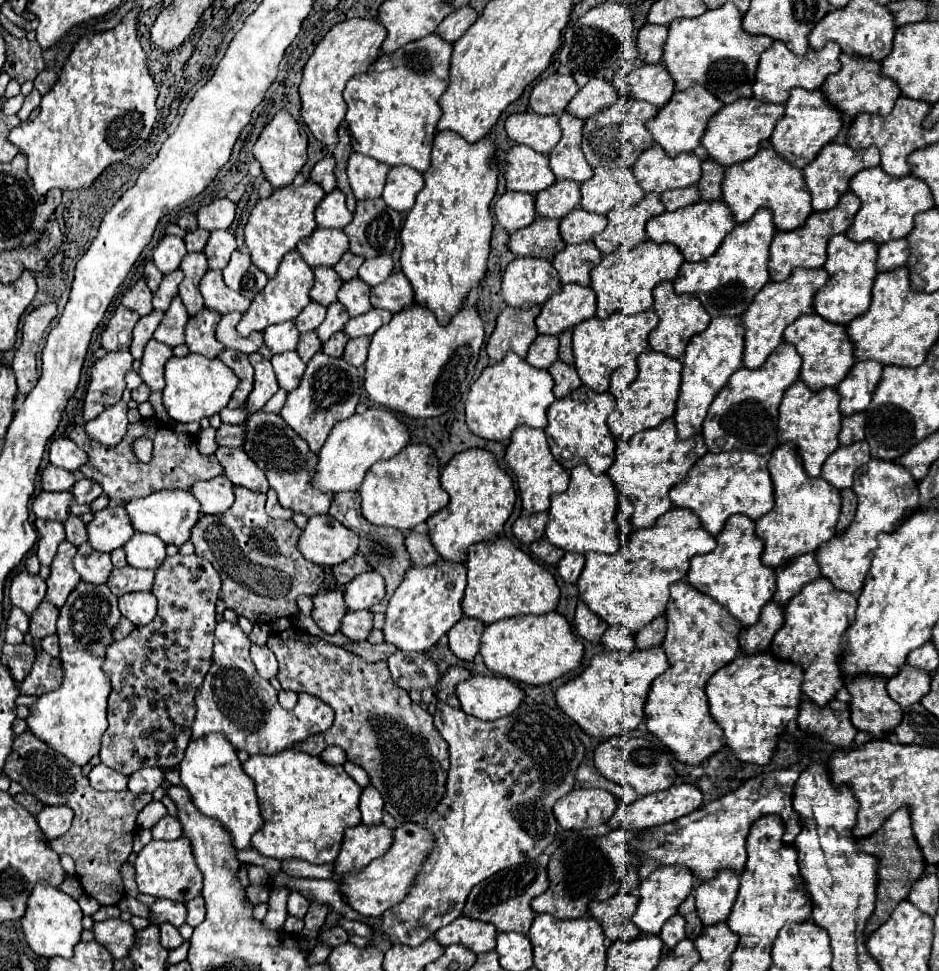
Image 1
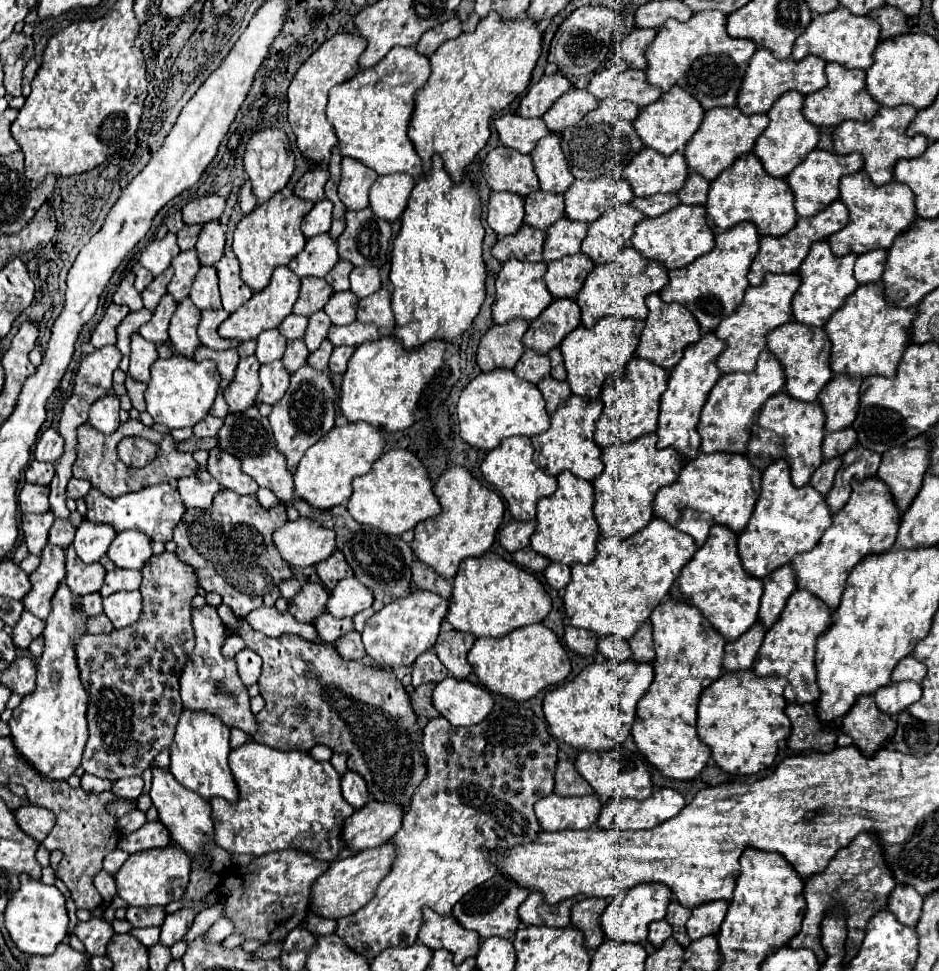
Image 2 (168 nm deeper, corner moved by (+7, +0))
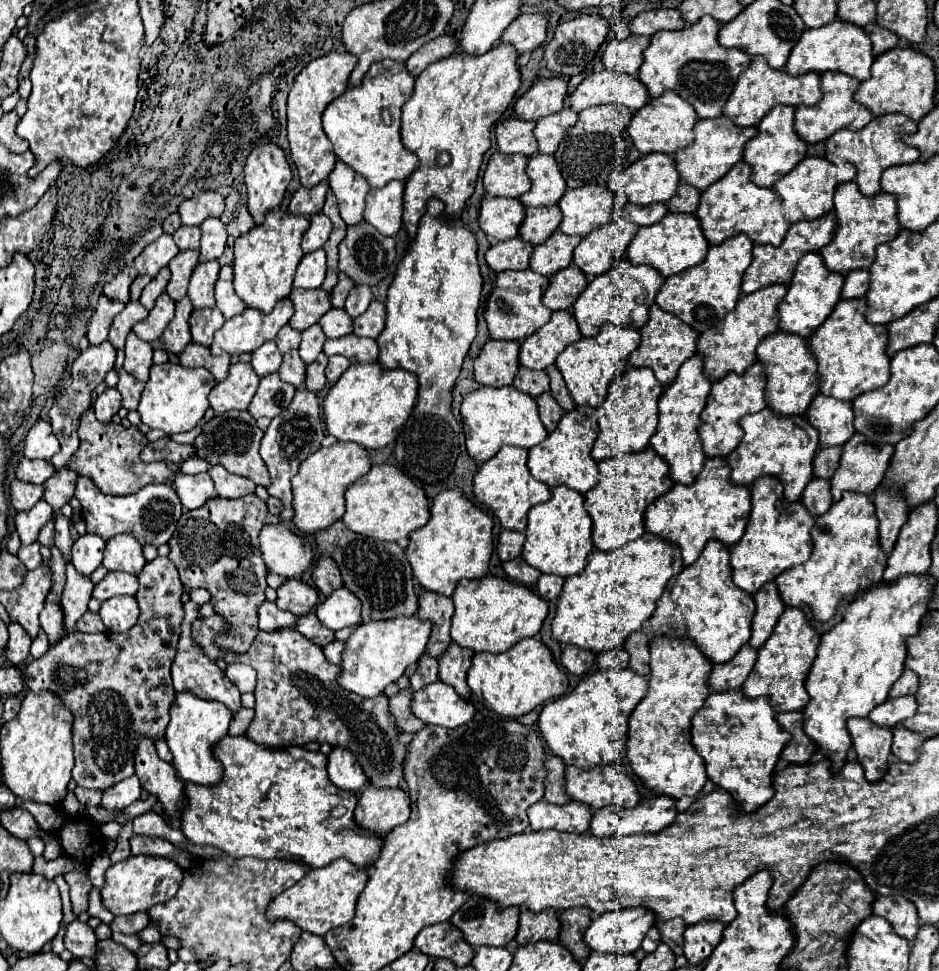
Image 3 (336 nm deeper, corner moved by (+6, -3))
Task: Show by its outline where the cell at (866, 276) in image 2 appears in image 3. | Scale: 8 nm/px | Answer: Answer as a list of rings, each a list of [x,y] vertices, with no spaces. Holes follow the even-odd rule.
[[[852,270],[846,274],[842,298],[860,298],[870,288],[870,270]]]

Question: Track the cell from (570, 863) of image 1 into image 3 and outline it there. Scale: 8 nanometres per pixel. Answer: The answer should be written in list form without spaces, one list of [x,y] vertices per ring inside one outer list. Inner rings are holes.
[[[522,910],[520,928],[516,942],[530,944],[536,940],[558,940],[560,920],[556,910],[544,910],[542,914],[534,914],[530,910]]]

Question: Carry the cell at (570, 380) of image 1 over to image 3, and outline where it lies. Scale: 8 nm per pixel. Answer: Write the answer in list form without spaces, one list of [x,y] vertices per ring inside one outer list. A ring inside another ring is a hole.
[[[550,392],[540,394],[540,396],[536,398],[536,402],[538,402],[538,408],[540,408],[540,420],[544,422],[546,430],[548,430],[548,432],[554,430],[554,426],[558,424],[558,420],[560,420],[562,414],[564,414],[562,406],[552,398]]]

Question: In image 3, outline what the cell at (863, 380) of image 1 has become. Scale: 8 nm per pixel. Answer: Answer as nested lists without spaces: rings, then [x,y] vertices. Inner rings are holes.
[[[818,394],[804,416],[820,432],[820,448],[844,444],[856,432],[852,402]]]

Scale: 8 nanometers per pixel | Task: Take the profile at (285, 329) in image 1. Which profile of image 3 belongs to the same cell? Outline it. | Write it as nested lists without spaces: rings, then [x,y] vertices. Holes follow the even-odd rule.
[[[270,340],[264,346],[260,346],[258,350],[254,350],[250,364],[252,364],[252,368],[254,368],[254,372],[258,376],[276,372],[280,368],[280,364],[282,364],[282,354],[280,354],[276,342]]]

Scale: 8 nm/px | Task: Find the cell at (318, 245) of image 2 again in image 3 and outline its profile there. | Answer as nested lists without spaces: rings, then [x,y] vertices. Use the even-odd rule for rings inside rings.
[[[314,250],[302,258],[294,274],[296,288],[320,288],[326,278],[326,252]]]

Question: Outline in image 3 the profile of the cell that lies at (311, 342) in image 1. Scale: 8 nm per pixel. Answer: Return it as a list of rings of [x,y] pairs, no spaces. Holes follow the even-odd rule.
[[[298,350],[286,352],[286,354],[284,354],[284,362],[282,362],[280,370],[278,370],[280,378],[282,378],[284,382],[294,384],[294,386],[298,388],[298,386],[302,386],[302,382],[304,382],[304,372],[306,372],[306,364],[302,362]]]

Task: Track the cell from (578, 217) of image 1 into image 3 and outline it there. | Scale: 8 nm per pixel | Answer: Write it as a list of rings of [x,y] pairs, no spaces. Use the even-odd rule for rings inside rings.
[[[556,230],[546,242],[534,246],[534,252],[530,256],[530,270],[552,276],[554,272],[566,268],[572,264],[572,252],[580,244],[580,236],[568,236]]]

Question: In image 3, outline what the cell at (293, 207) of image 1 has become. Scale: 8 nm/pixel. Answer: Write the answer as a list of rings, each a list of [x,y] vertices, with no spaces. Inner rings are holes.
[[[274,208],[266,214],[266,220],[254,226],[250,232],[242,234],[234,242],[234,288],[236,294],[250,306],[262,312],[270,312],[274,304],[286,298],[292,290],[294,270],[300,264],[304,252],[300,248],[300,238],[308,228],[306,216],[296,216]]]

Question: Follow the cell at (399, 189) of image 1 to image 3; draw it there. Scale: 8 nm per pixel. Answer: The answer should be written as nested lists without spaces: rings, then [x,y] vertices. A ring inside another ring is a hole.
[[[394,180],[382,188],[372,188],[366,196],[364,220],[380,234],[394,236],[402,228],[404,212],[404,182]]]

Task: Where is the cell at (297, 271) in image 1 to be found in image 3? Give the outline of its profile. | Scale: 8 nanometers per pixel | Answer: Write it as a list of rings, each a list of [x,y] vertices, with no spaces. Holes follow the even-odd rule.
[[[282,298],[270,314],[262,314],[260,310],[246,308],[242,314],[224,322],[224,326],[214,334],[214,342],[210,352],[220,356],[222,352],[242,354],[254,352],[264,342],[274,340],[278,330],[290,320],[294,314],[294,304],[290,298]]]

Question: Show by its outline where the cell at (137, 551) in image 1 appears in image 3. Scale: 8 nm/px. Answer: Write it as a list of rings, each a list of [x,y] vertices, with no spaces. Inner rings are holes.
[[[118,534],[106,542],[102,564],[108,570],[138,574],[146,564],[146,558],[142,554],[142,544],[132,534]]]

